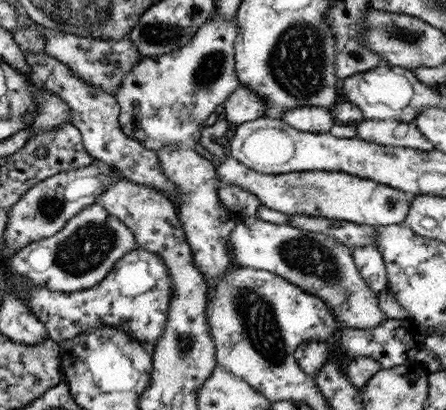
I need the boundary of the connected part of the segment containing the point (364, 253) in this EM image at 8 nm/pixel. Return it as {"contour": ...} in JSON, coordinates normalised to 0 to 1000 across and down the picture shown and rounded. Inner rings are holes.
{"contour":[[[836,600],[791,602],[789,632],[818,693],[843,715],[868,702],[865,659],[850,612]]]}

